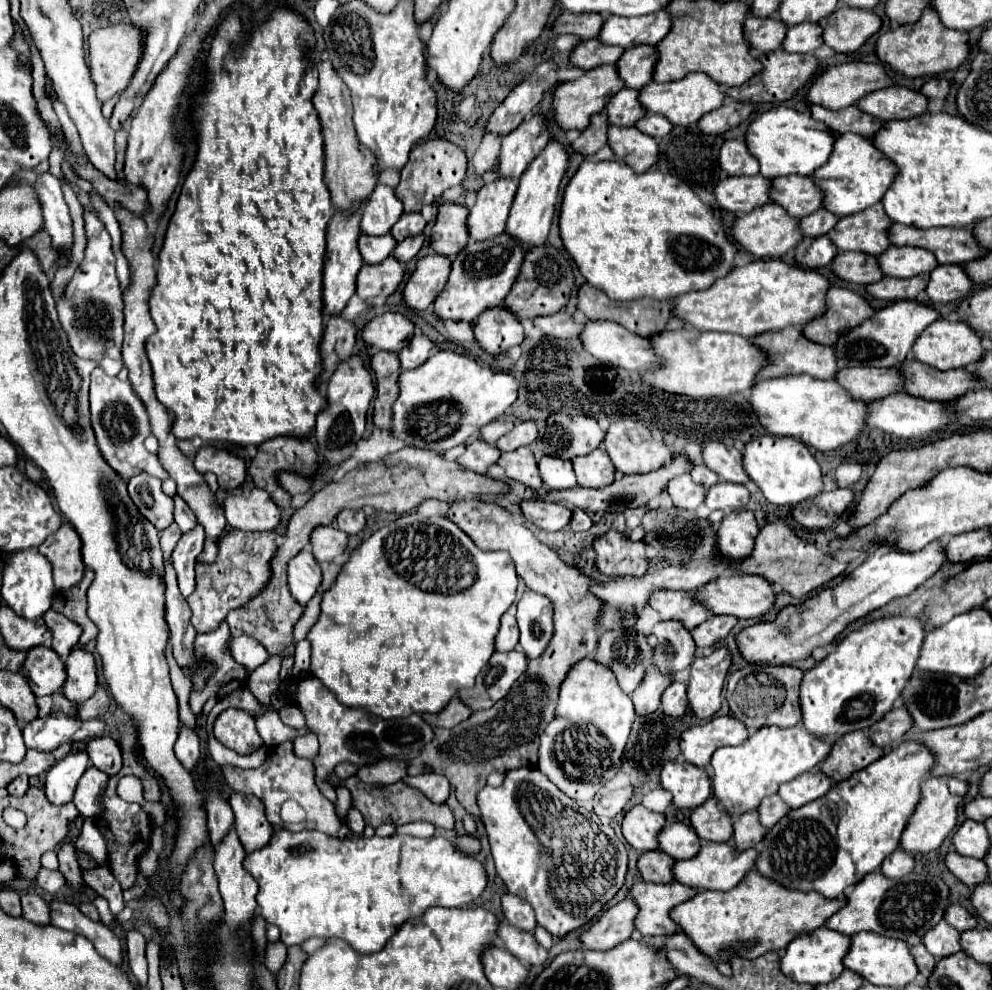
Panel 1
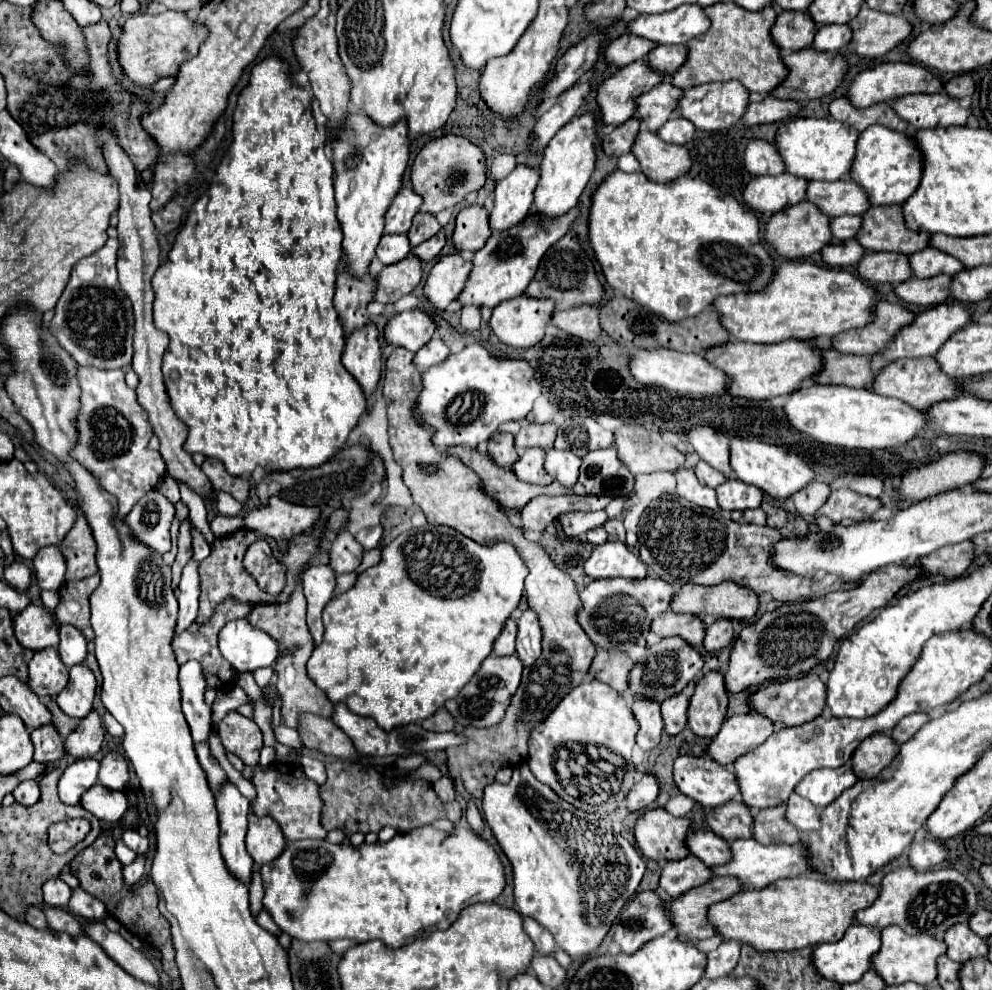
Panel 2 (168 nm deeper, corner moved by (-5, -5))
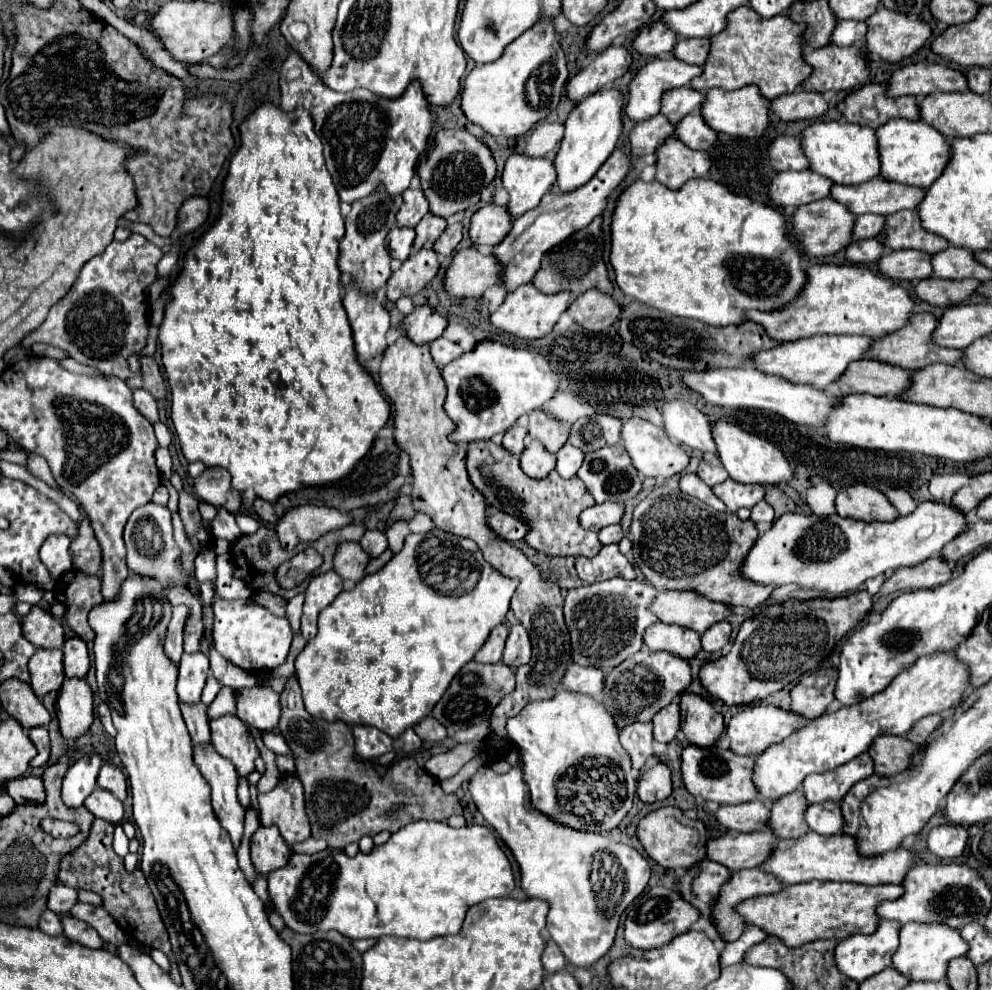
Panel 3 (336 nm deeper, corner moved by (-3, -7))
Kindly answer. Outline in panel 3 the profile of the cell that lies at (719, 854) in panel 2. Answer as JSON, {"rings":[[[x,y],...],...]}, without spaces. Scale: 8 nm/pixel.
{"rings":[[[767,829],[759,833],[725,833],[707,839],[707,859],[725,865],[729,871],[759,867],[779,839]]]}

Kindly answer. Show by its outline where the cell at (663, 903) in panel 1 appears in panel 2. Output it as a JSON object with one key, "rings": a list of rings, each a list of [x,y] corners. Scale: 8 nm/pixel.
{"rings":[[[731,877],[711,879],[709,883],[681,895],[679,899],[671,899],[667,907],[671,907],[671,919],[679,929],[681,937],[697,943],[701,939],[719,935],[715,927],[711,927],[707,919],[707,911],[713,903],[725,901],[735,893],[739,893],[741,889],[743,885],[739,885],[737,879],[731,879]]]}

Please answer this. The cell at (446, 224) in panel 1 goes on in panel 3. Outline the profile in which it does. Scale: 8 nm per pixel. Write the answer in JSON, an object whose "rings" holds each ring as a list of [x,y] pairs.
{"rings":[[[485,205],[471,217],[469,225],[469,237],[475,247],[485,245],[493,247],[505,239],[505,233],[509,233],[511,217],[505,207],[499,205]]]}

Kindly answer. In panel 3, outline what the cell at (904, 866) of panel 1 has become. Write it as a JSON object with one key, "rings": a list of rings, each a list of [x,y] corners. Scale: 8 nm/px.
{"rings":[[[939,825],[927,835],[927,851],[939,859],[955,859],[963,853],[967,831],[961,825]]]}

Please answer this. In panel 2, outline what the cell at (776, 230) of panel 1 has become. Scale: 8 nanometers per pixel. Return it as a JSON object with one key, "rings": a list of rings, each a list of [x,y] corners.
{"rings":[[[801,201],[793,207],[787,207],[785,211],[775,213],[769,223],[767,223],[767,231],[765,231],[765,241],[769,245],[775,247],[775,251],[787,259],[799,259],[799,257],[807,257],[813,253],[819,253],[831,239],[831,217],[823,215],[823,211],[819,211],[817,207],[813,207],[811,201]]]}

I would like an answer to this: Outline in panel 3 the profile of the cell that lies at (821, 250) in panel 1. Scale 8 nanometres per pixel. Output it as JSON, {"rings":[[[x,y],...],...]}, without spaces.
{"rings":[[[863,239],[863,241],[851,241],[845,247],[845,259],[851,263],[873,263],[881,257],[883,245],[877,239]]]}

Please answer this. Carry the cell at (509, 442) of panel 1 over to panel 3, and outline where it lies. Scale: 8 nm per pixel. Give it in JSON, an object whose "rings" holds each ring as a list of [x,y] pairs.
{"rings":[[[543,411],[529,413],[529,437],[543,443],[549,453],[557,453],[561,445],[565,445],[569,437],[569,423],[561,423]]]}

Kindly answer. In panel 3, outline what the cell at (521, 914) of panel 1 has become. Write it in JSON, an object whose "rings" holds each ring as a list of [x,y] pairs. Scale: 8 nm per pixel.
{"rings":[[[547,939],[547,943],[545,943],[541,961],[543,961],[543,967],[547,973],[557,973],[557,971],[565,969],[565,957],[563,957],[561,949],[551,939]]]}

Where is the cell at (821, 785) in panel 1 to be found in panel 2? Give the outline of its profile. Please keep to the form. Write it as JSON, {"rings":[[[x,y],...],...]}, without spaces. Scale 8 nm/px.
{"rings":[[[845,763],[843,767],[836,769],[822,768],[811,771],[811,775],[803,777],[799,785],[795,787],[795,793],[809,799],[819,809],[833,803],[837,795],[841,795],[845,789],[853,787],[857,783],[857,777],[851,769],[851,763]]]}

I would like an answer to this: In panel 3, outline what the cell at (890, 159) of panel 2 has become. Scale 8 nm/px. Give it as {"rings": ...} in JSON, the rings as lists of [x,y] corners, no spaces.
{"rings":[[[893,119],[875,129],[877,135],[877,151],[881,171],[879,177],[891,183],[911,185],[927,189],[945,169],[945,161],[949,161],[949,139],[937,133],[937,129],[929,127],[925,121],[905,121]]]}

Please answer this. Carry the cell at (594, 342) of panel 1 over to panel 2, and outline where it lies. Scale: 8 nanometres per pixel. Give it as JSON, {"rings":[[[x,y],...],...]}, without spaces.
{"rings":[[[635,349],[631,353],[631,363],[629,369],[633,377],[645,385],[657,385],[669,391],[677,391],[681,395],[707,395],[707,397],[721,397],[729,393],[729,383],[731,379],[727,373],[721,369],[713,367],[703,355],[693,355],[693,353],[679,353],[679,351],[669,351],[669,349]]]}

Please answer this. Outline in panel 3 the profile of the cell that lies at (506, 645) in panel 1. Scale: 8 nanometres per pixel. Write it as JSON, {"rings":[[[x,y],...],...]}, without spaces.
{"rings":[[[497,625],[491,631],[487,643],[477,653],[475,661],[481,661],[481,663],[499,663],[501,661],[501,655],[503,655],[503,649],[505,649],[507,635],[509,635],[509,629],[505,625]]]}

